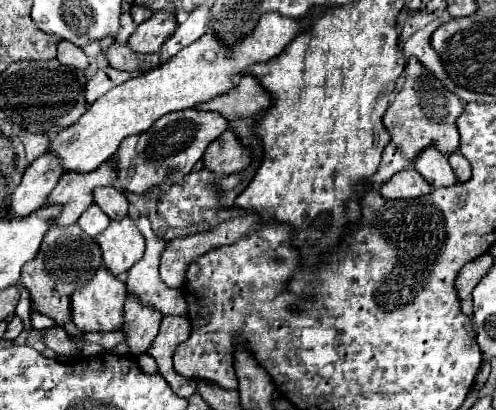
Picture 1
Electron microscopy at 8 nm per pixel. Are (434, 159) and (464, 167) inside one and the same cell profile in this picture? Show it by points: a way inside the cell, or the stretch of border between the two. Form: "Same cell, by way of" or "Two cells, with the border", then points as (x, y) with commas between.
Two cells, with the border (447, 155), (449, 165), (452, 167), (453, 173), (456, 175), (457, 183)

